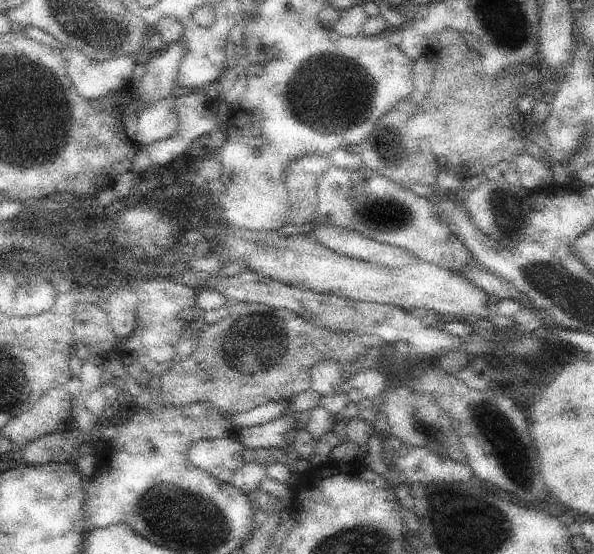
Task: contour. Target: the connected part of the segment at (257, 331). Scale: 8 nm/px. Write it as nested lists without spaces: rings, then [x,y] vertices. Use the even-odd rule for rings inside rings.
[[[228,301],[228,315],[208,325],[200,333],[194,353],[180,361],[170,363],[170,371],[160,377],[154,393],[160,397],[162,407],[186,407],[192,403],[210,403],[230,415],[248,413],[264,407],[276,399],[292,399],[294,395],[312,387],[310,369],[316,361],[338,361],[340,367],[350,365],[356,357],[366,355],[370,347],[390,355],[382,337],[336,333],[318,327],[288,309],[272,309],[268,305],[248,305]]]

